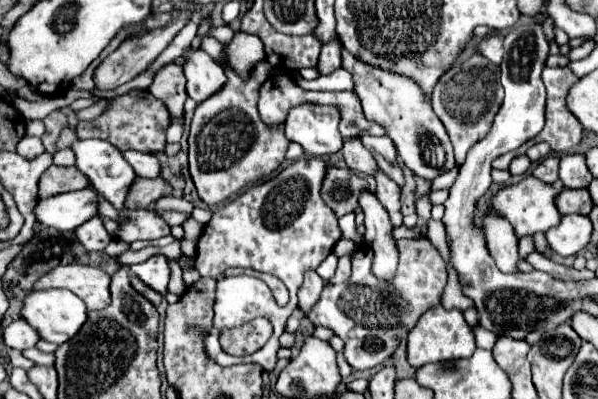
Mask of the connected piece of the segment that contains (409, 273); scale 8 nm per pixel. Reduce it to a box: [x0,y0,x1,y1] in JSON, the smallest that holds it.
[309,239,447,369]

